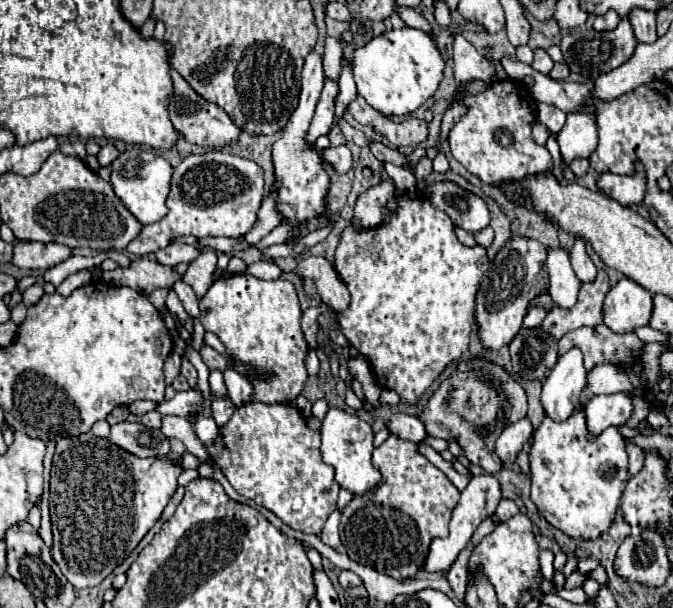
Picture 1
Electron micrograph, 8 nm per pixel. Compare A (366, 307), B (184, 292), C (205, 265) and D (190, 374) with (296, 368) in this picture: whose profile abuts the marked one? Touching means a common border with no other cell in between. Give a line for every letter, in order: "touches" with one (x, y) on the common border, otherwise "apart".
A: apart
B: touches (199, 308)
C: touches (207, 288)
D: apart

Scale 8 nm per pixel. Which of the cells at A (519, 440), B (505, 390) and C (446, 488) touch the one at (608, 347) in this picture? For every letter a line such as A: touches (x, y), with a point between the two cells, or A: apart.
A: apart
B: apart
C: apart

